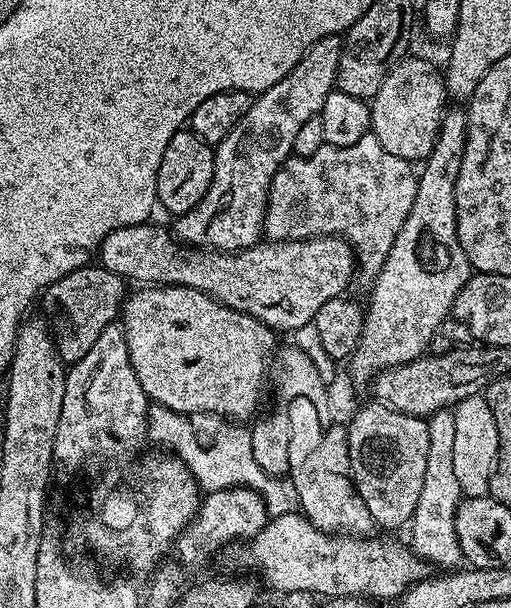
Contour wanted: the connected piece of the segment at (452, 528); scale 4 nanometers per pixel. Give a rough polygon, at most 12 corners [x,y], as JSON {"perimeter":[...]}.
{"perimeter":[[454,412],[427,418],[430,455],[410,548],[448,571],[462,561]]}

